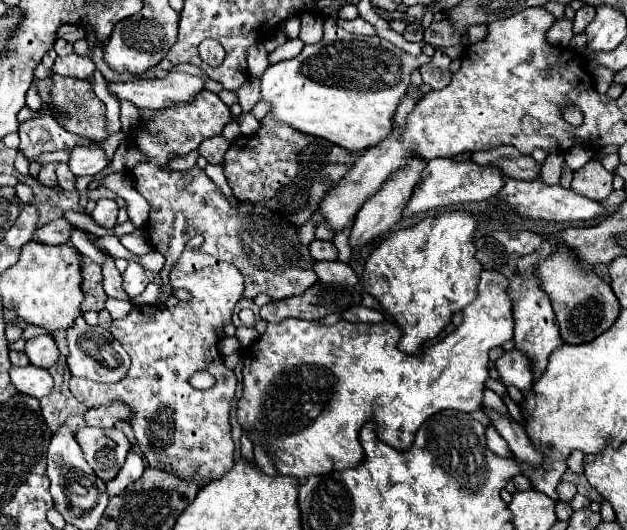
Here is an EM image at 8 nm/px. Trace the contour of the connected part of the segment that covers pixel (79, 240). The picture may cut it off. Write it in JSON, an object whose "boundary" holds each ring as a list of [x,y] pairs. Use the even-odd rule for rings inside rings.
{"boundary":[[[76,229],[72,232],[70,242],[81,254],[86,255],[96,263],[101,265],[105,261],[103,252],[93,246],[81,230]]]}

